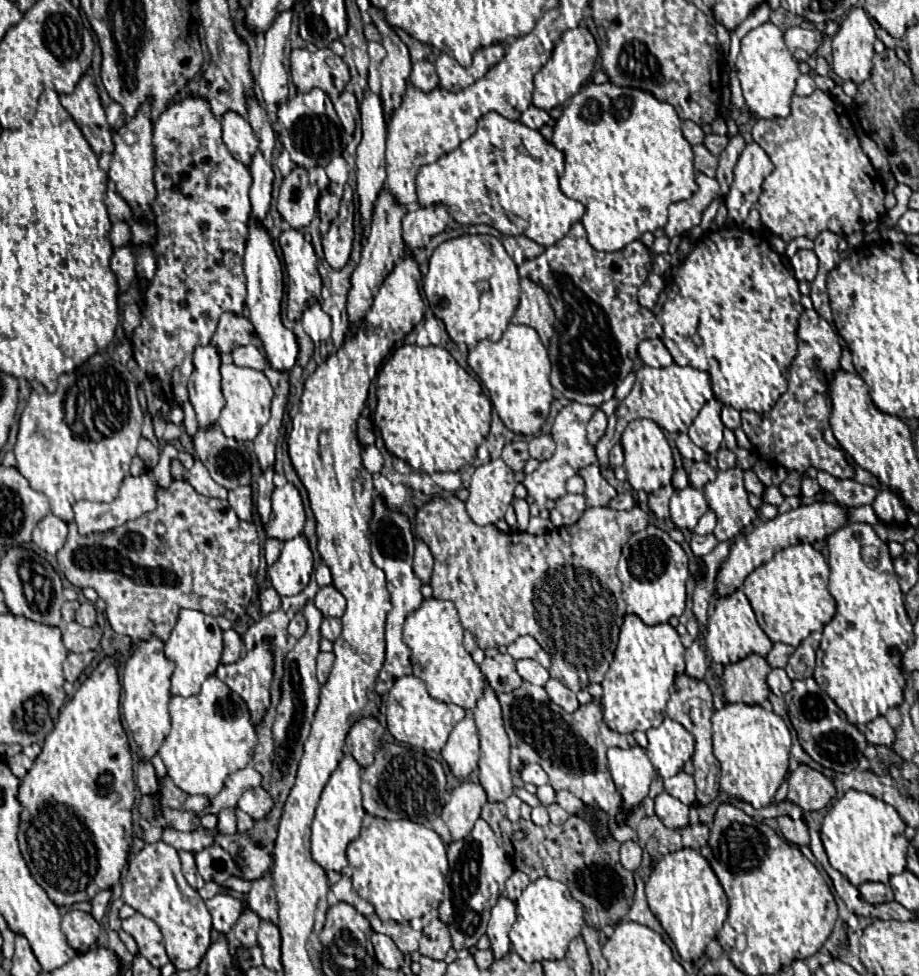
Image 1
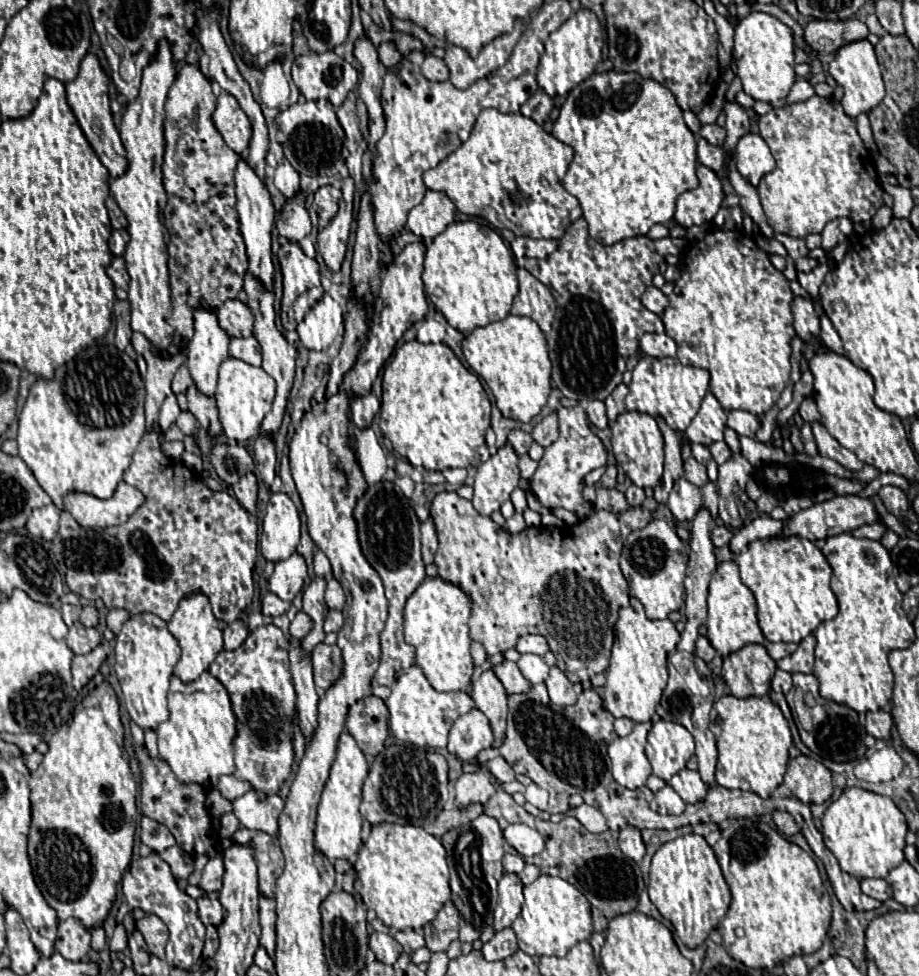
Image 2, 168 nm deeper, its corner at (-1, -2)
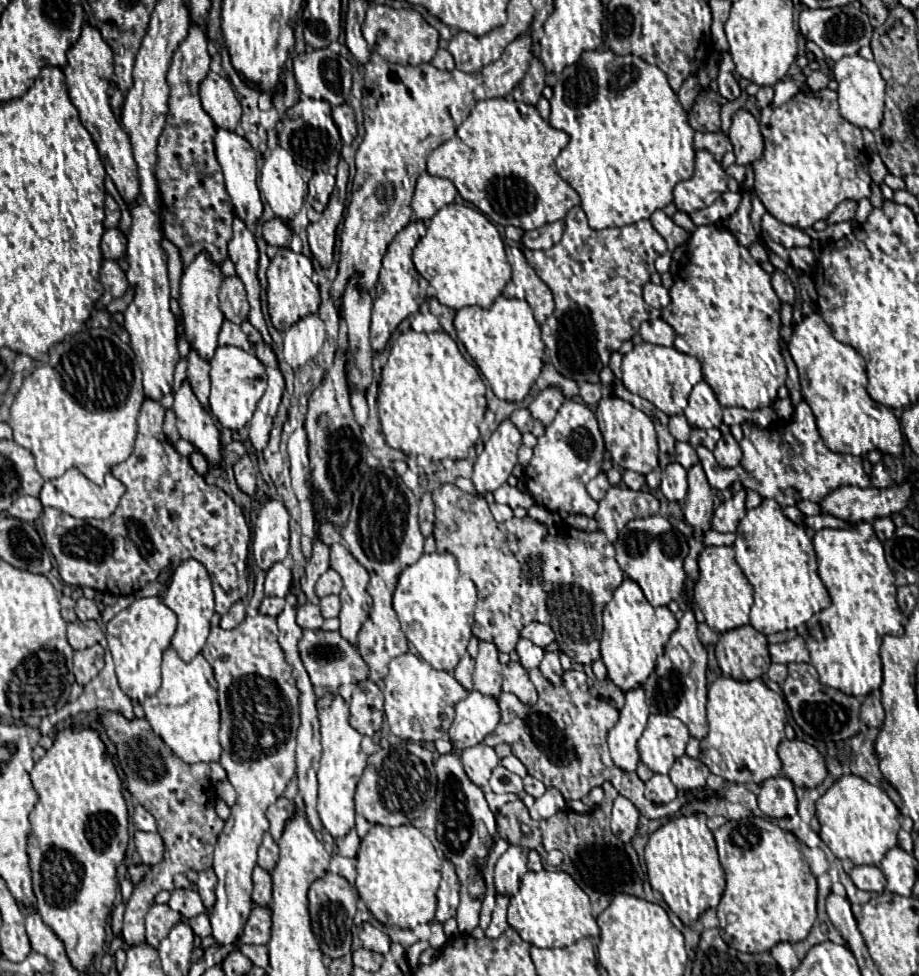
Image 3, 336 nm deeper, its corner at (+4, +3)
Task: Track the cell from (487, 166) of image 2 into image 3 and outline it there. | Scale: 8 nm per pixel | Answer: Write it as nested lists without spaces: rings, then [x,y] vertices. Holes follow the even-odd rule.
[[[511,97],[485,99],[479,101],[473,107],[471,115],[457,127],[455,137],[431,153],[427,159],[427,173],[433,177],[449,179],[457,187],[463,201],[477,207],[493,223],[499,223],[503,227],[515,225],[521,229],[537,229],[545,223],[561,221],[571,207],[579,205],[577,191],[569,187],[555,169],[555,159],[567,143],[569,135],[565,131],[553,129],[547,121],[543,121],[535,107],[517,103]]]

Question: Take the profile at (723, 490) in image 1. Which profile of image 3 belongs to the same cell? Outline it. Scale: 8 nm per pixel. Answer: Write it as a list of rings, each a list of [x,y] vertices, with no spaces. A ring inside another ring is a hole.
[[[731,433],[723,435],[719,441],[717,441],[717,447],[713,451],[717,463],[723,467],[723,469],[733,469],[739,465],[741,461],[741,447],[739,443],[733,439]]]

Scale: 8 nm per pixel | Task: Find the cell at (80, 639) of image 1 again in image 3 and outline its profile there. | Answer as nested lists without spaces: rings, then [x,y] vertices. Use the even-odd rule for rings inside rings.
[[[81,621],[67,623],[67,641],[73,649],[87,649],[99,643],[99,639],[101,639],[101,629],[95,621],[93,621],[93,627],[87,627],[87,623],[81,623]]]

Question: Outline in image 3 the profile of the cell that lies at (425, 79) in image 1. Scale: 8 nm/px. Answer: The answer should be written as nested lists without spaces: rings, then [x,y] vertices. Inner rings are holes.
[[[437,49],[433,61],[431,61],[433,67],[441,69],[441,71],[453,71],[455,69],[455,63],[453,63],[453,57],[449,55],[447,49]]]

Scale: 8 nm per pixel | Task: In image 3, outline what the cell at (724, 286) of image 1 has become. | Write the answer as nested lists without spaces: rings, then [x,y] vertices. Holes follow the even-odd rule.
[[[715,223],[697,227],[691,233],[687,251],[689,263],[673,277],[673,287],[669,289],[671,303],[661,311],[663,321],[675,331],[675,349],[699,359],[703,381],[713,385],[717,401],[721,401],[723,407],[743,407],[749,411],[769,407],[777,397],[777,389],[787,379],[779,345],[781,301],[771,287],[771,275],[765,273],[749,251],[737,243],[729,229]]]

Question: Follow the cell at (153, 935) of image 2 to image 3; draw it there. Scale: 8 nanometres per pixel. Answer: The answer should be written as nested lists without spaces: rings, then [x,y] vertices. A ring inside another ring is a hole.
[[[151,905],[147,917],[145,917],[145,937],[147,943],[157,949],[159,941],[169,933],[169,929],[181,919],[181,915],[177,911],[171,911],[169,905]]]

